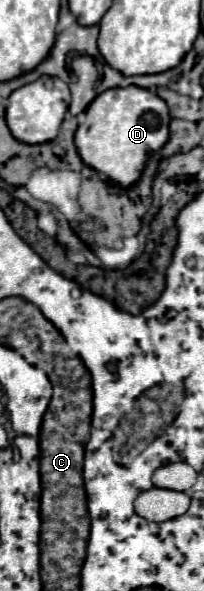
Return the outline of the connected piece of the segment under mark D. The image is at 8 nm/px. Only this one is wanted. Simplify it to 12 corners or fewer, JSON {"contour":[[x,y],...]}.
{"contour":[[109,88],[75,132],[83,162],[127,188],[169,138],[167,104]]}

